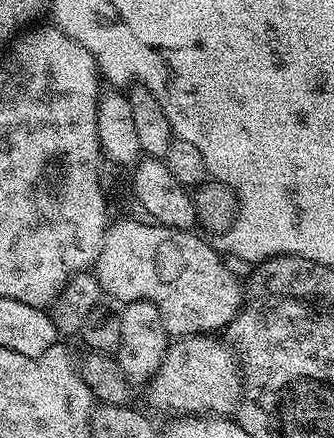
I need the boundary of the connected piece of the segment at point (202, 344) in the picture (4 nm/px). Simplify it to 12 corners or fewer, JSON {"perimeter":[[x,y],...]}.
{"perimeter":[[214,334],[169,343],[148,383],[169,416],[230,416],[242,368]]}

